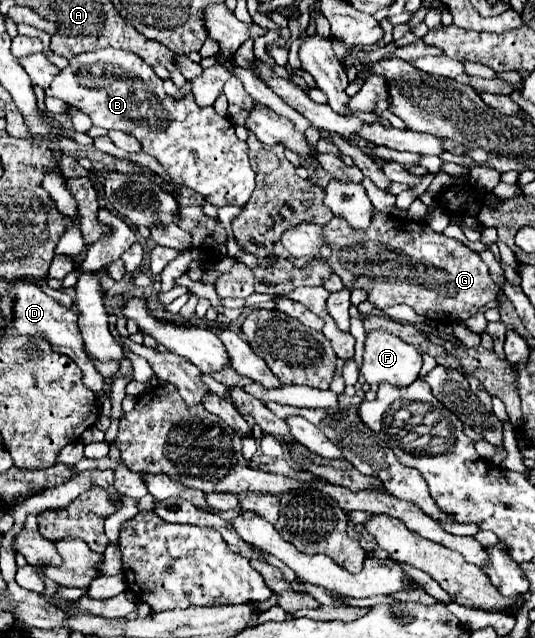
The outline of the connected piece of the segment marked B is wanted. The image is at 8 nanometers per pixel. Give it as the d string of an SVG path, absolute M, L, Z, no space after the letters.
M105 48L73 56L69 60L69 66L57 74L57 78L51 82L45 94L61 98L67 104L79 108L91 118L93 126L101 126L107 130L121 130L135 136L143 144L143 152L153 156L173 180L179 180L187 188L193 188L207 202L215 206L245 204L245 200L249 200L255 188L255 172L249 164L247 144L235 136L235 126L231 124L231 120L221 118L211 106L199 108L191 94L179 102L169 98L163 92L163 80L151 70L149 64L145 64L139 56L133 56L133 52Z

